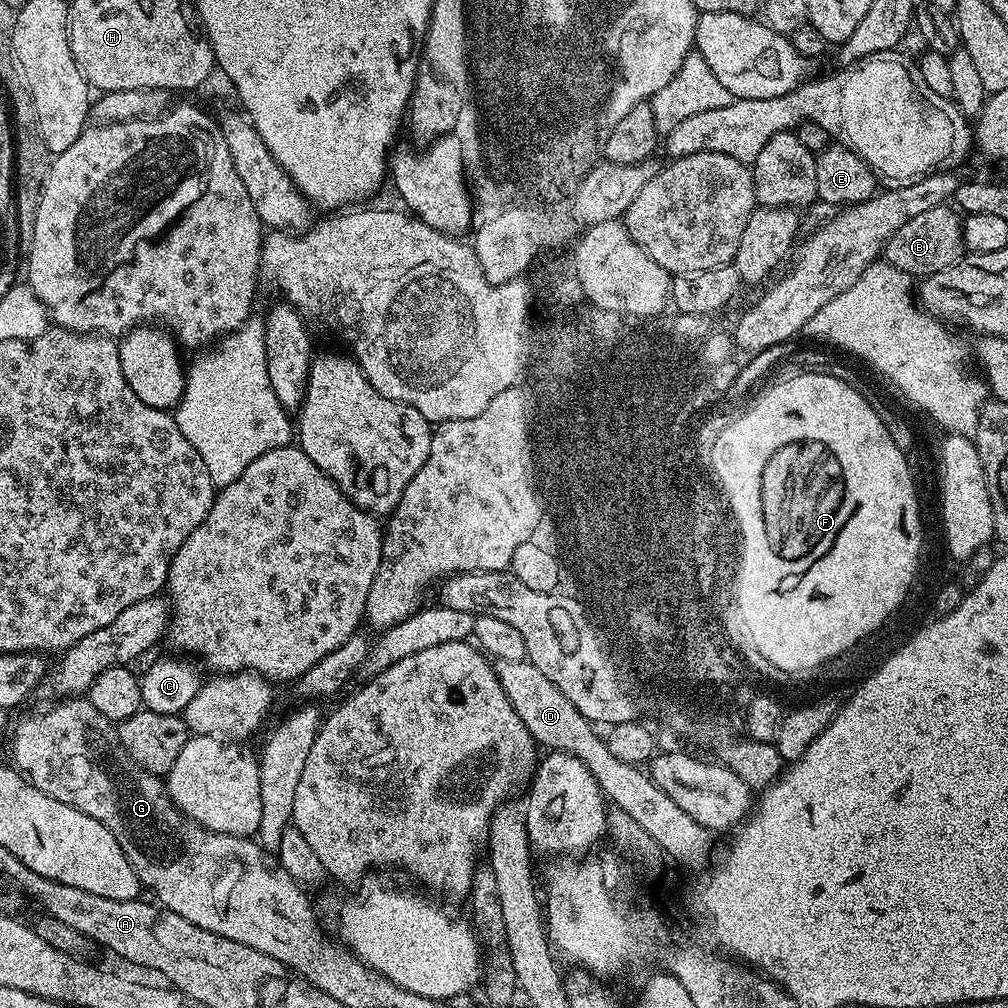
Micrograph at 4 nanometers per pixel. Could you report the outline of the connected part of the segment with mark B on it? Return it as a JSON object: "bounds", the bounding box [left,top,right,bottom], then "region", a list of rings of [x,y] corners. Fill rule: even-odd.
{"bounds":[882,206,965,278],"region":[[[941,206],[926,210],[925,213],[918,214],[916,218],[906,222],[889,238],[882,256],[898,272],[913,278],[927,278],[948,268],[957,267],[962,260],[960,255],[965,255],[965,252],[961,213],[955,207]]]}

